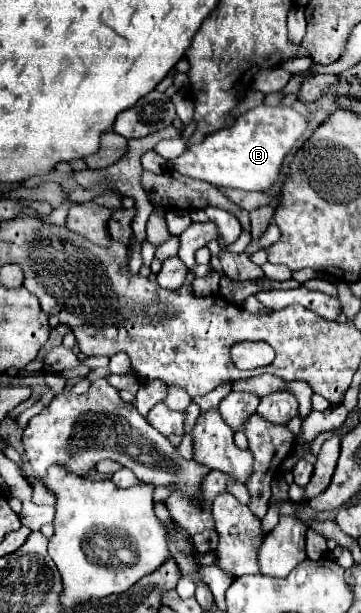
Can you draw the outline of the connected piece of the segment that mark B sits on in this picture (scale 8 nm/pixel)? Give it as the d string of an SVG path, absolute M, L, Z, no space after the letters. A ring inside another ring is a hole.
M260 105L240 115L230 127L206 135L200 143L188 143L186 151L168 161L166 167L192 179L208 181L218 187L244 191L266 191L278 179L280 165L292 143L306 131L306 119L292 107Z

